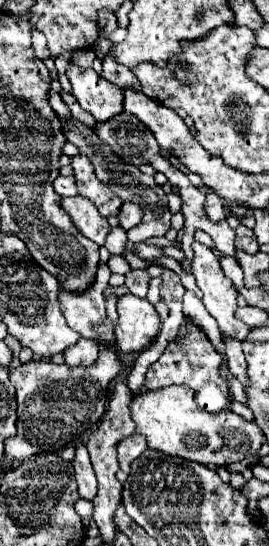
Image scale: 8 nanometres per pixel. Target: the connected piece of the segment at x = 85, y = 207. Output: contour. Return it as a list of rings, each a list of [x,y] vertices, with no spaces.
[[[68,197],[62,201],[64,211],[72,217],[78,231],[82,231],[88,239],[92,239],[98,245],[104,245],[106,235],[110,231],[108,219],[104,219],[98,209],[92,205],[92,201],[86,201],[86,197]]]

